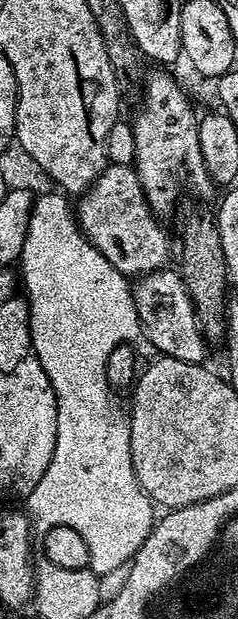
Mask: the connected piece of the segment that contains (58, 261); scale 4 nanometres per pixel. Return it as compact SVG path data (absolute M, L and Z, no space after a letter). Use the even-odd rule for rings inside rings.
M60 192L45 193L36 198L31 211L31 223L27 227L27 237L23 239L23 251L21 252L21 260L19 262L20 280L23 282L23 293L29 302L29 330L31 331L31 339L33 340L33 350L39 359L39 363L43 363L43 371L47 371L47 379L51 379L51 387L55 391L55 399L57 400L57 442L55 443L55 457L51 459L51 463L47 463L47 471L43 471L43 479L45 485L35 483L35 491L31 491L29 496L24 498L23 503L31 503L31 507L23 507L30 522L36 526L45 524L45 527L54 525L69 525L73 533L79 534L85 544L85 549L89 553L88 568L92 569L98 575L105 573L113 573L117 568L128 566L133 556L139 551L144 540L147 539L148 533L152 531L155 522L154 502L149 500L149 496L143 491L143 487L137 482L137 476L133 470L133 460L127 455L121 457L93 457L117 432L124 430L127 425L127 413L124 408L117 406L117 401L111 394L111 386L107 375L105 374L105 364L107 363L107 355L111 355L111 351L117 345L125 343L127 338L135 332L135 325L140 323L137 308L133 302L133 290L126 274L121 273L114 267L112 263L105 258L93 244L88 241L85 234L82 233L80 225L77 224L74 206L71 204L68 196L62 195Z

